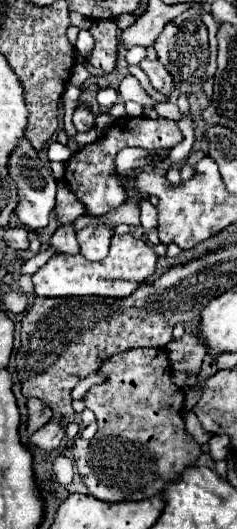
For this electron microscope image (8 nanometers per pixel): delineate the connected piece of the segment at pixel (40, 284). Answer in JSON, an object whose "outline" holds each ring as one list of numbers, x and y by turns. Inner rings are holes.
{"outline":[[131,234,113,236,111,238,111,250,107,258,99,262,85,260,83,256,53,256,49,262,39,268,31,280,35,286,35,294,43,298,55,298,55,296,111,296,111,298,125,298,129,296,139,284,147,282,147,278,153,274,157,262,157,254,149,244,143,240,133,238]]}

